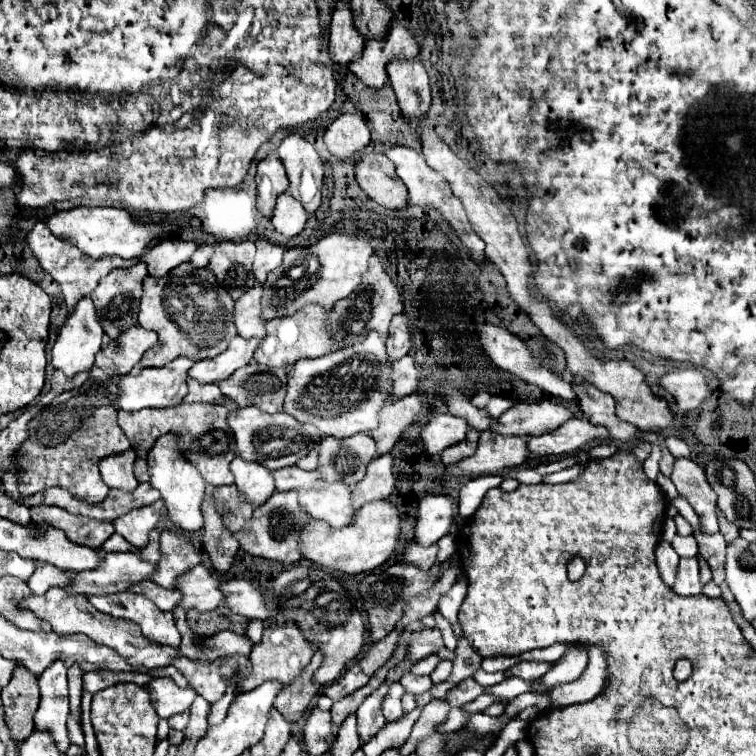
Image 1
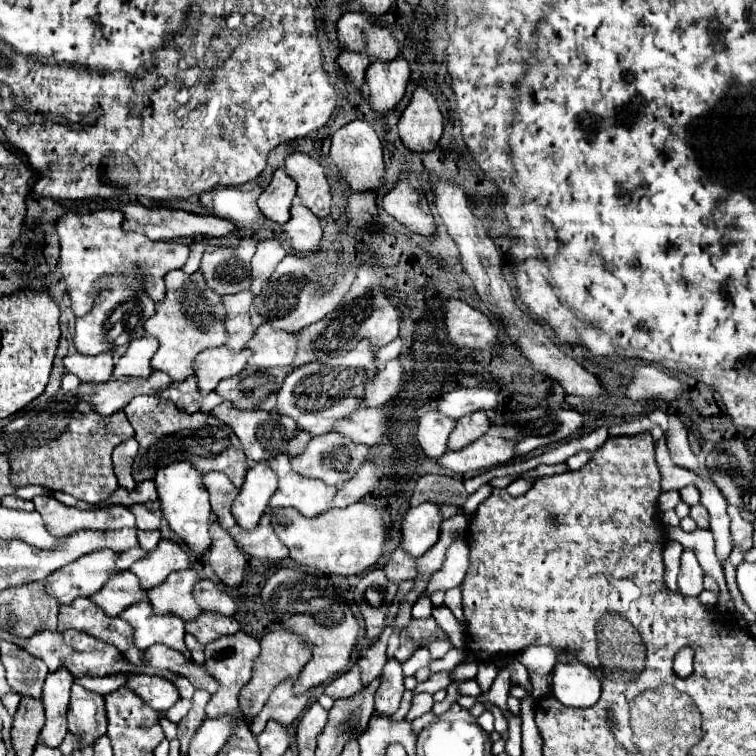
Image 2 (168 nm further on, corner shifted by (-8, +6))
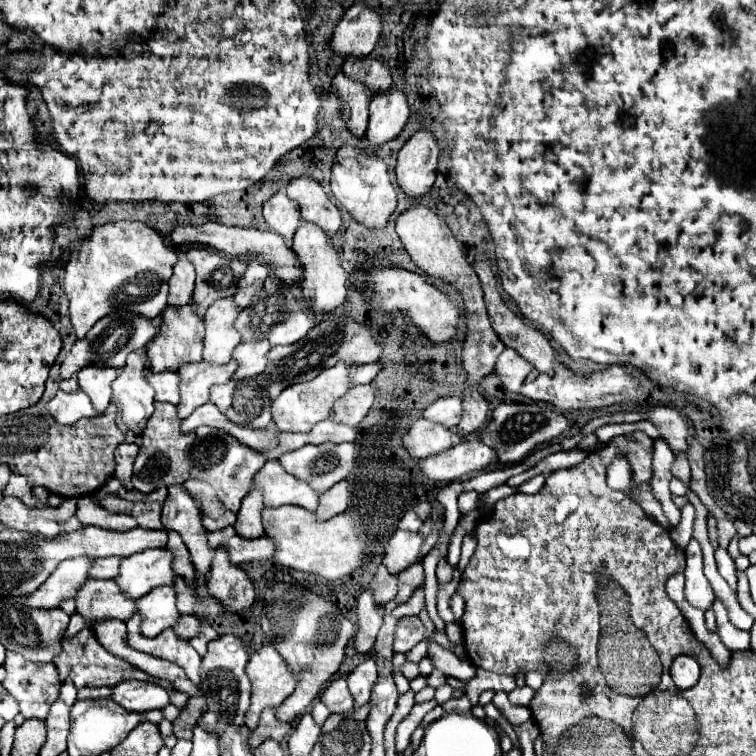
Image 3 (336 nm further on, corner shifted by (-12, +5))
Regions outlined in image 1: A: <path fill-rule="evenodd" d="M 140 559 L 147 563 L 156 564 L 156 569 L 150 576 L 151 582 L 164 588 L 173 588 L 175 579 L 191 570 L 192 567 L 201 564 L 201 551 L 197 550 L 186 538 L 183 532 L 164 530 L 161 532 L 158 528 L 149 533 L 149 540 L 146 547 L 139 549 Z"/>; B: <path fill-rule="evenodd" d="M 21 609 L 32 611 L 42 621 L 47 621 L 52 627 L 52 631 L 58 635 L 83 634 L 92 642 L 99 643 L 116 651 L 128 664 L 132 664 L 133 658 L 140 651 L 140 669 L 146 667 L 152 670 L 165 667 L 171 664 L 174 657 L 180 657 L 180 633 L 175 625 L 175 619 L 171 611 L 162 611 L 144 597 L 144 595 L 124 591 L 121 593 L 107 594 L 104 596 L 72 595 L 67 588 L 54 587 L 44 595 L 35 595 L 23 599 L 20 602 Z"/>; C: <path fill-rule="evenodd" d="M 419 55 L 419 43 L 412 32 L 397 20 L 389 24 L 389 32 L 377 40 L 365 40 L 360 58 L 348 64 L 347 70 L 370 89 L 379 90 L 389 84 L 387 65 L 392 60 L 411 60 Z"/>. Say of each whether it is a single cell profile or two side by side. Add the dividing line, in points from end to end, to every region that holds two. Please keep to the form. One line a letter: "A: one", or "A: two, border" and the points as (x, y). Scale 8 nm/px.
A: two, border (161, 532), (158, 538), (160, 556), (157, 564)
B: two, border (87, 596), (87, 600), (101, 612), (115, 618), (132, 620), (150, 641), (178, 648)
C: one

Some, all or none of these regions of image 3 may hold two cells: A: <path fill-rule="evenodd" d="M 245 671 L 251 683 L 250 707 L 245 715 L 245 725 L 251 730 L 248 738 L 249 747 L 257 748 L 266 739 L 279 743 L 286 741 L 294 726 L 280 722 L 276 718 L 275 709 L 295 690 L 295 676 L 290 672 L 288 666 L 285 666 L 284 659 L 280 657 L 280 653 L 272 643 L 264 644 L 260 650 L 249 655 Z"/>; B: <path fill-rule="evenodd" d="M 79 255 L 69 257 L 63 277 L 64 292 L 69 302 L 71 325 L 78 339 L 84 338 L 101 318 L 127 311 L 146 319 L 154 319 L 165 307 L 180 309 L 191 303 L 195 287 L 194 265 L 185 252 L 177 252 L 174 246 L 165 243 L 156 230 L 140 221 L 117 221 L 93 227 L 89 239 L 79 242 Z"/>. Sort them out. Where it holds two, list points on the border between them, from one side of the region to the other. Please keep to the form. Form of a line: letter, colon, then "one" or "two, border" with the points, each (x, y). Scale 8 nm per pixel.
A: two, border (274, 709), (270, 707), (265, 708), (260, 713), (257, 726), (251, 731)
B: two, border (177, 252), (171, 276), (167, 281), (167, 306)

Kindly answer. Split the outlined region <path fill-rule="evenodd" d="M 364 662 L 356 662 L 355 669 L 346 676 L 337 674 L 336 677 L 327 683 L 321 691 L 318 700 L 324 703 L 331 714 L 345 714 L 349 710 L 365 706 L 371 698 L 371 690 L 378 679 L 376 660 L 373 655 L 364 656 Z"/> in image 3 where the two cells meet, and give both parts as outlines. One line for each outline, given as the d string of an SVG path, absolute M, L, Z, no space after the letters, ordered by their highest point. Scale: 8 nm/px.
M373 655L364 656L364 662L356 662L355 669L346 675L349 693L354 707L365 706L371 698L371 690L378 679L376 660Z
M339 674L327 683L318 700L324 703L331 714L345 714L349 710L355 709L346 676Z

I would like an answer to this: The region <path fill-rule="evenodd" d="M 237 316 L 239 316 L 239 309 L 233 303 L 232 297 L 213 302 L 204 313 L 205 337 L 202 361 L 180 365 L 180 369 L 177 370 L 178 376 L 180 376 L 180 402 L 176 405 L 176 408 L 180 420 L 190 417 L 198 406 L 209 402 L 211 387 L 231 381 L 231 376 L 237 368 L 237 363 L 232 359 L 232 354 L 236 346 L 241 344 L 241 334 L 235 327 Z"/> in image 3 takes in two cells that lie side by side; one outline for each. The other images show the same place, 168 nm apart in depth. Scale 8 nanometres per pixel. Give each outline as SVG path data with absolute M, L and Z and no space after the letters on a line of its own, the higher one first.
M232 297L213 302L203 315L205 337L202 361L209 365L224 365L232 359L233 351L241 344L241 334L235 327L239 309Z
M233 359L224 365L209 365L205 361L180 365L177 370L180 376L180 402L176 405L178 418L190 417L198 406L209 402L211 387L231 381L236 368Z

